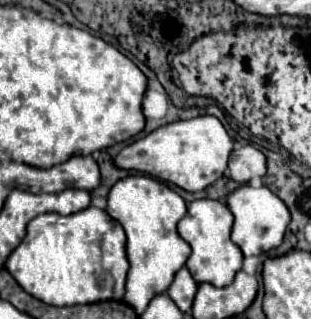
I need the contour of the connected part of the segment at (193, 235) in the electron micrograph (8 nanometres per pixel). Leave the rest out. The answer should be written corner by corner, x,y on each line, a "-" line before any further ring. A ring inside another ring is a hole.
198,199
188,205
186,217
178,223
178,233
192,247
192,255
186,261
186,267
196,283
212,283
216,287
226,287
234,281
234,275
242,269
242,251
230,239
232,225
234,215
220,201

